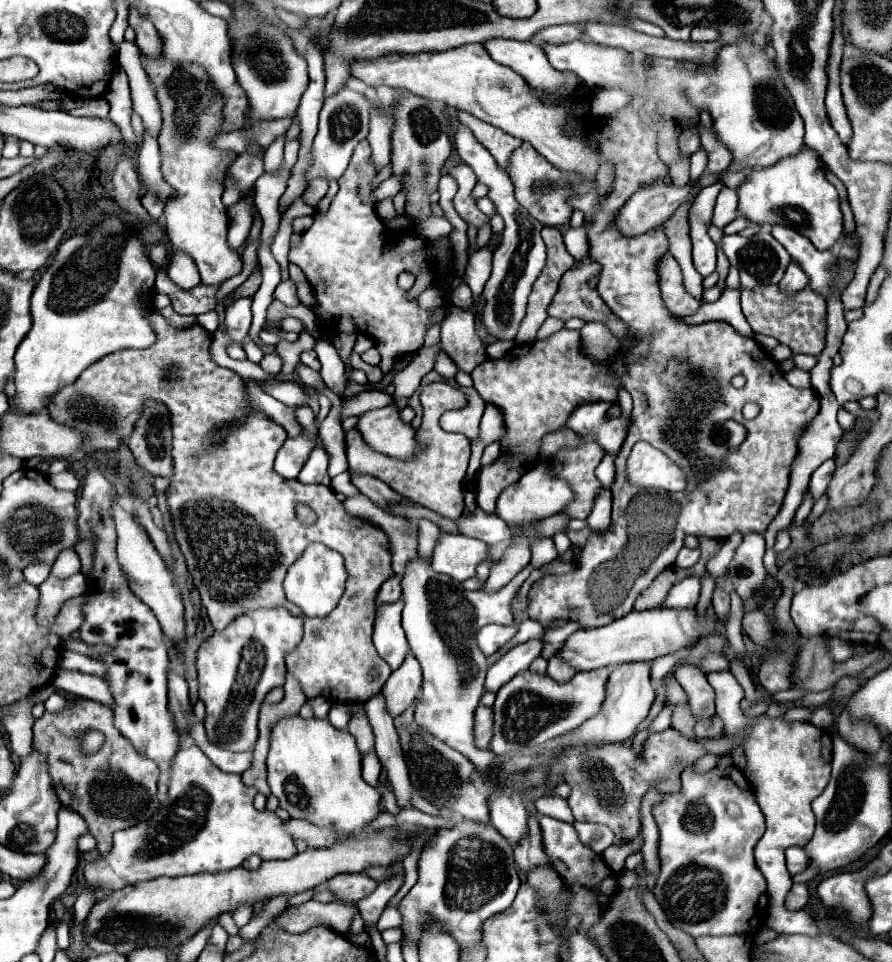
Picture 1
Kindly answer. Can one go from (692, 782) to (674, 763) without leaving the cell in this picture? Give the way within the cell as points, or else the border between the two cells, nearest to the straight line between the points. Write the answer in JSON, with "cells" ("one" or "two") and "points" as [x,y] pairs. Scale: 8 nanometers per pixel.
{"cells":"two","points":[[663,794],[677,793],[680,790],[680,787],[682,787],[682,771],[685,769],[685,766],[692,766]]}

